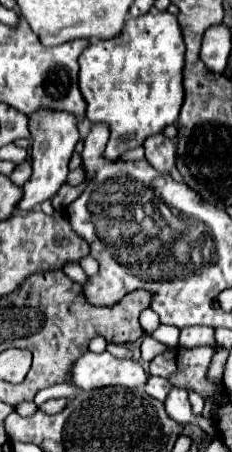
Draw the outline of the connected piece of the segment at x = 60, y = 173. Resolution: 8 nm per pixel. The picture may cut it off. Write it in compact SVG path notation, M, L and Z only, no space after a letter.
M37 111L31 119L31 165L33 173L29 181L23 185L23 197L17 203L19 211L31 211L33 207L41 205L47 199L53 199L53 195L59 191L59 187L67 181L67 163L73 155L73 149L79 141L77 121L63 111Z

